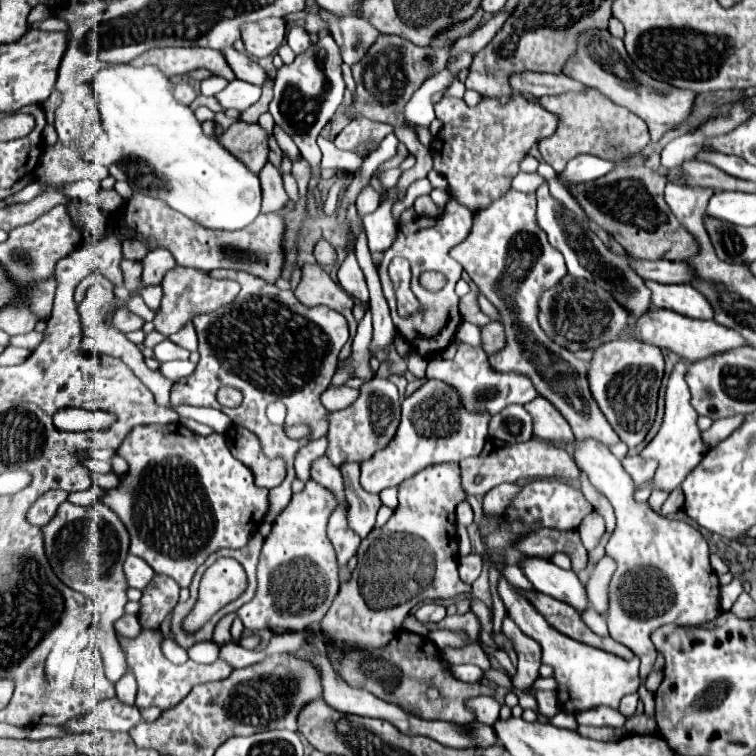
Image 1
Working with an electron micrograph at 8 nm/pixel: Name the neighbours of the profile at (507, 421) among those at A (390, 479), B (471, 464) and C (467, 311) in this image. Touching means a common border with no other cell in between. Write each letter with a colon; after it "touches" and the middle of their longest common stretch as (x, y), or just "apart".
A: touches (488, 425)
B: touches (509, 442)
C: apart

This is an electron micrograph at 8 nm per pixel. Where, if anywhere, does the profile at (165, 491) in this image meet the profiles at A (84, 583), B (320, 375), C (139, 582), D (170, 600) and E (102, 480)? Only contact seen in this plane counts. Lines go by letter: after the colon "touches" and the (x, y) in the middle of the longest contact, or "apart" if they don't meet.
A: touches (120, 520)
B: touches (268, 505)
C: touches (144, 560)
D: touches (169, 576)
E: touches (113, 487)

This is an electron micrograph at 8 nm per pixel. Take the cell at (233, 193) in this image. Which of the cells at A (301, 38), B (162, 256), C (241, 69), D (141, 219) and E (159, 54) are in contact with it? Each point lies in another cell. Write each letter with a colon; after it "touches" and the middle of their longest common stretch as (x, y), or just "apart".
A: apart
B: apart
C: apart
D: touches (191, 218)
E: touches (154, 68)

